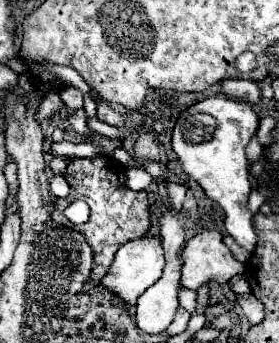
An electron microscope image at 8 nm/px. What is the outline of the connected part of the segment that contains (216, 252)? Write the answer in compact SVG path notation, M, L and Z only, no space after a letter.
M201 231L191 237L183 249L183 287L199 287L203 283L227 283L233 275L243 273L245 265L239 263L233 253L223 243L223 235L219 231Z

